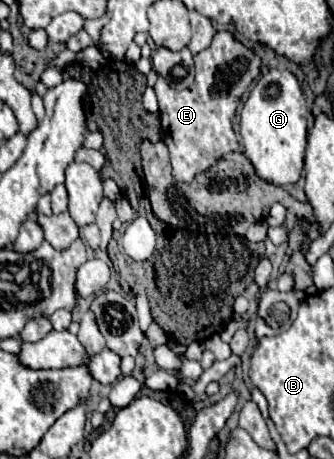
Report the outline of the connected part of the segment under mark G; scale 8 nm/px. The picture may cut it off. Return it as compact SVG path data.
M271 69L255 85L247 103L243 105L239 123L243 151L255 167L259 179L273 185L293 185L299 181L307 137L307 113L309 109L305 103L305 95L291 71Z

